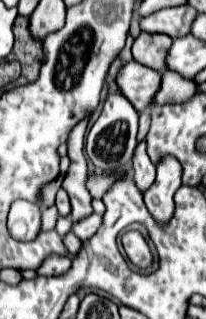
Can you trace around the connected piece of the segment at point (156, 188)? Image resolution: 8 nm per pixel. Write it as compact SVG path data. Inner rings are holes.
M163 156L157 162L157 178L145 190L145 204L157 222L167 222L173 216L173 194L181 186L181 164L173 156Z

